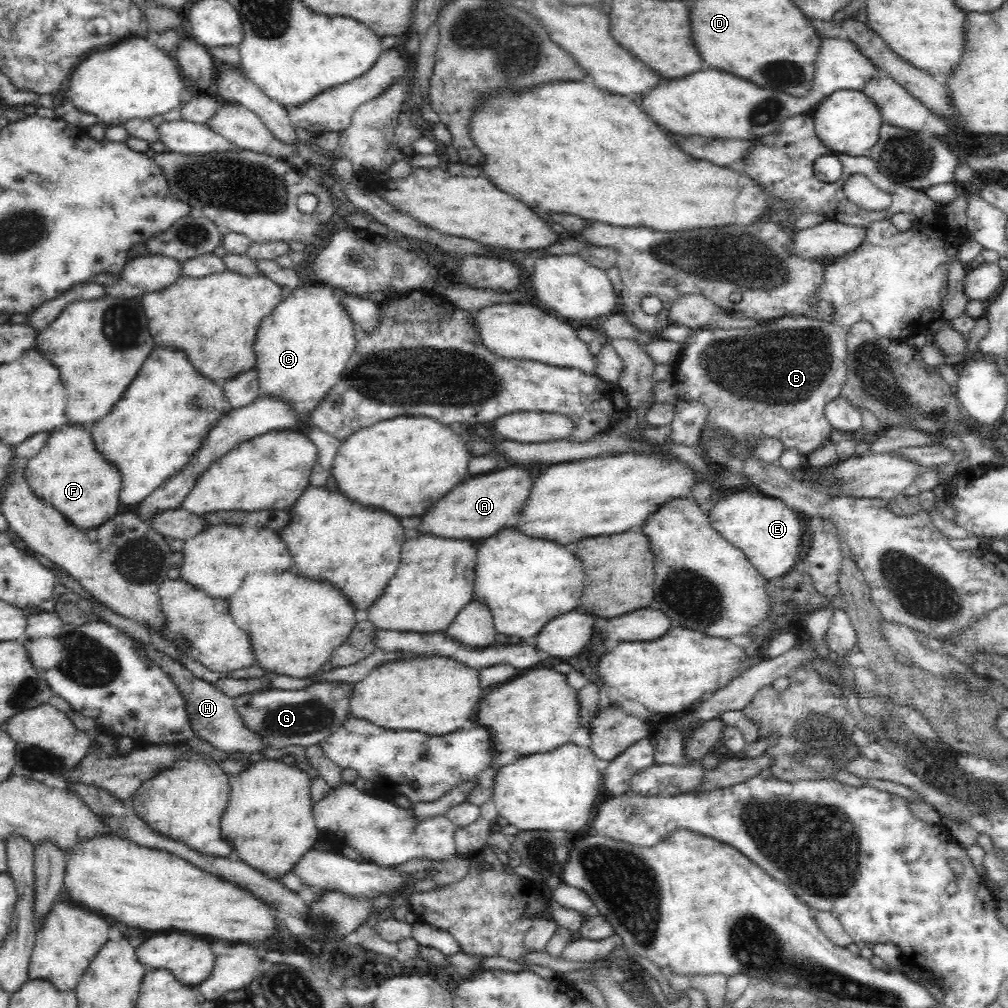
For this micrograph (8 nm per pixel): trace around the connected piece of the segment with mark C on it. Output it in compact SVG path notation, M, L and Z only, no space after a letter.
M317 282L287 292L282 302L274 307L274 311L263 318L254 342L257 360L255 367L260 379L261 394L287 400L299 414L299 418L306 418L310 412L313 412L320 404L320 400L326 396L326 392L341 380L346 363L355 350L356 325L336 293L339 291L333 287Z

